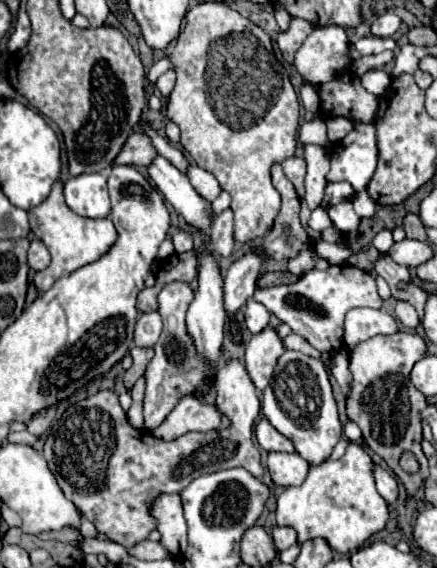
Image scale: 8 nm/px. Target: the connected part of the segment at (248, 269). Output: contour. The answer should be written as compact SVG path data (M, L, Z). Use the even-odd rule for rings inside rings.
M250 252L238 262L234 262L224 276L224 308L228 314L234 314L242 304L252 298L256 290L256 280L262 268L262 256Z

